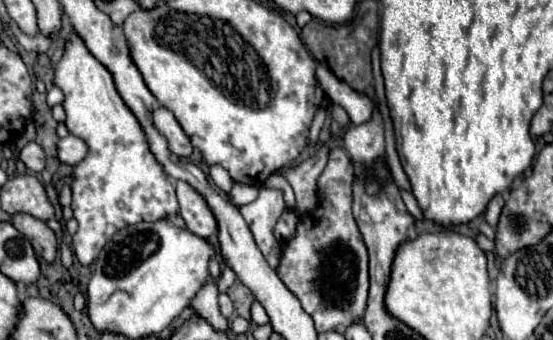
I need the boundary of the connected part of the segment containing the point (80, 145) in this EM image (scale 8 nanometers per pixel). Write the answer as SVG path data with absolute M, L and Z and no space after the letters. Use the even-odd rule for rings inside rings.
M68 135L58 141L58 159L68 165L78 165L88 155L88 145L80 141L80 137Z

